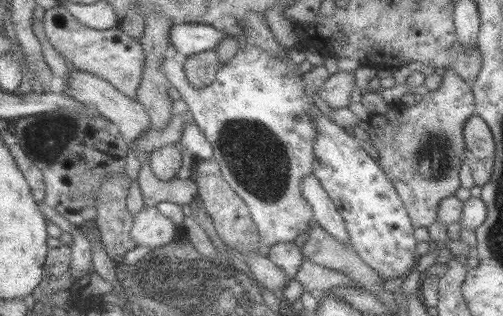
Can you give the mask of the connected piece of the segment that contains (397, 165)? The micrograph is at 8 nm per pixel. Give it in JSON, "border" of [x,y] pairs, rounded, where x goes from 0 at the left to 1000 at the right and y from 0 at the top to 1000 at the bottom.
{"border":[[[891,212],[879,222],[879,237],[879,266],[843,301],[835,326],[817,335],[781,332],[765,361],[740,361],[732,380],[738,405],[730,421],[751,475],[753,519],[787,595],[825,722],[851,718],[867,703],[871,646],[891,620],[905,620],[917,592],[913,551],[926,472],[922,396],[944,361],[944,304],[936,259],[922,253],[903,218]]]}

